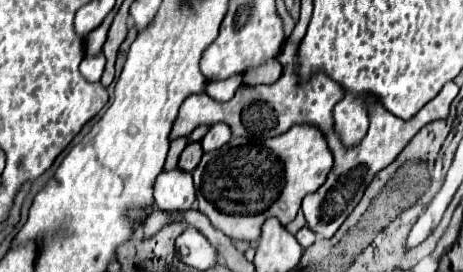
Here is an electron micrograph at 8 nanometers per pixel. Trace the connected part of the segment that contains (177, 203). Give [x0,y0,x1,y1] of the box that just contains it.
[155,170,195,212]

